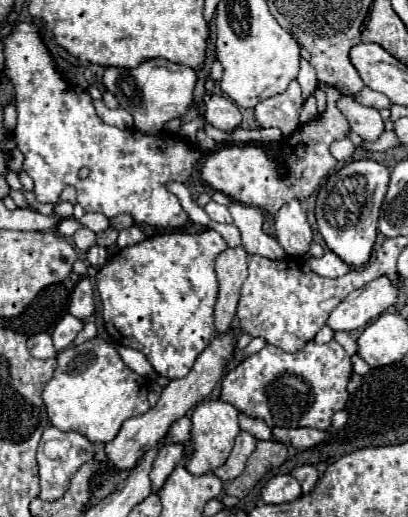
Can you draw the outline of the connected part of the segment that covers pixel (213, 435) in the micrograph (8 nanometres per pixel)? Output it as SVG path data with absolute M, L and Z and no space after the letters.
M221 399L215 401L205 401L199 403L191 415L191 445L193 451L185 455L185 467L191 475L199 477L205 473L215 471L217 467L221 467L231 449L233 449L233 439L239 435L239 425L237 425L237 409Z

